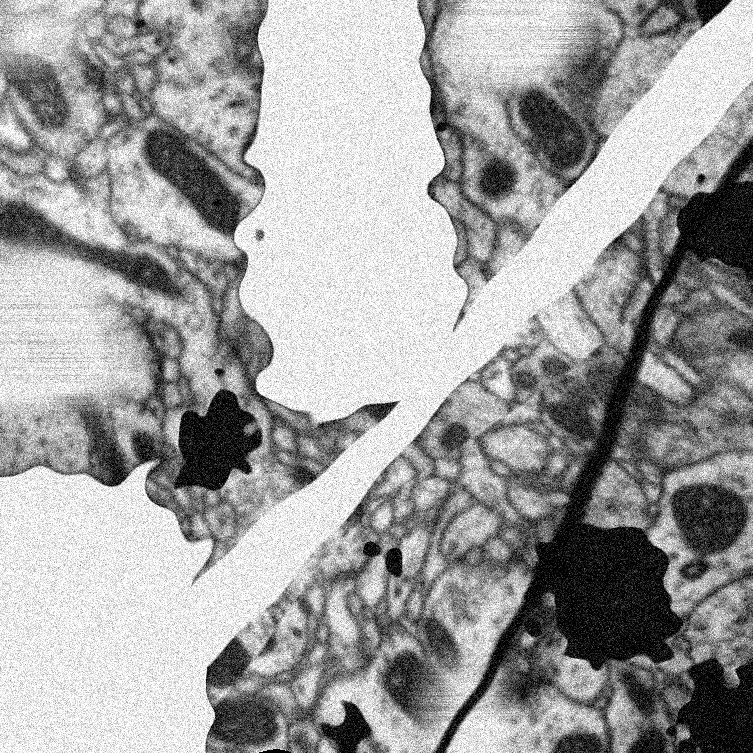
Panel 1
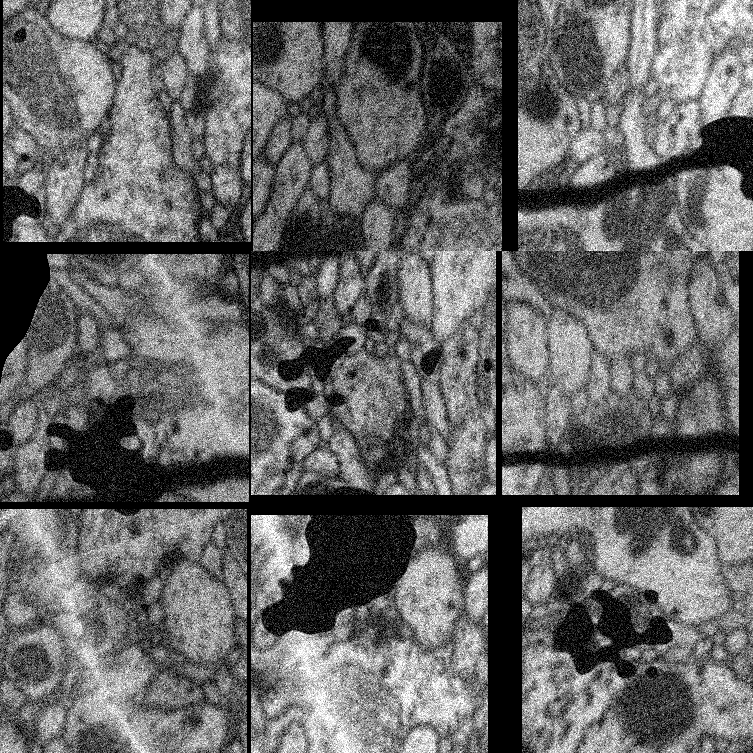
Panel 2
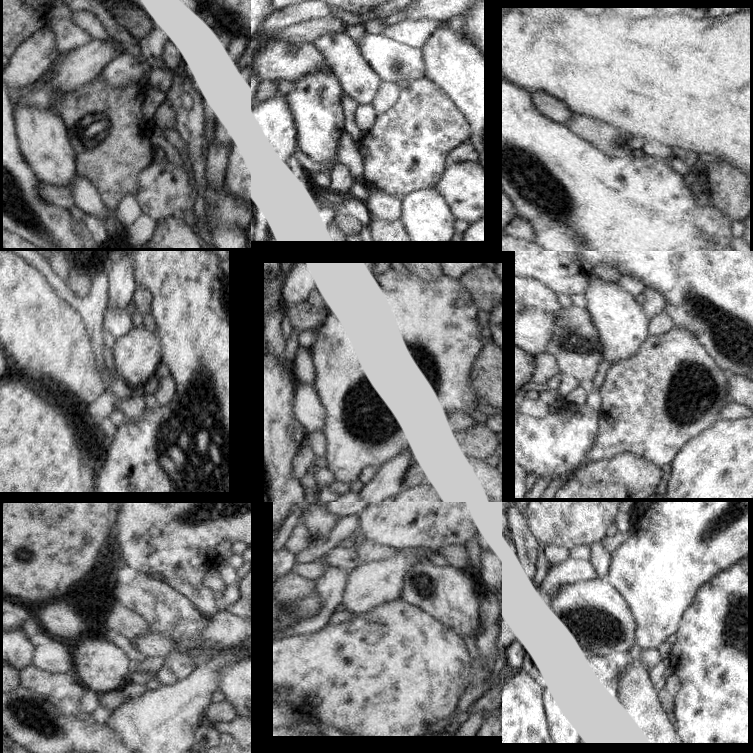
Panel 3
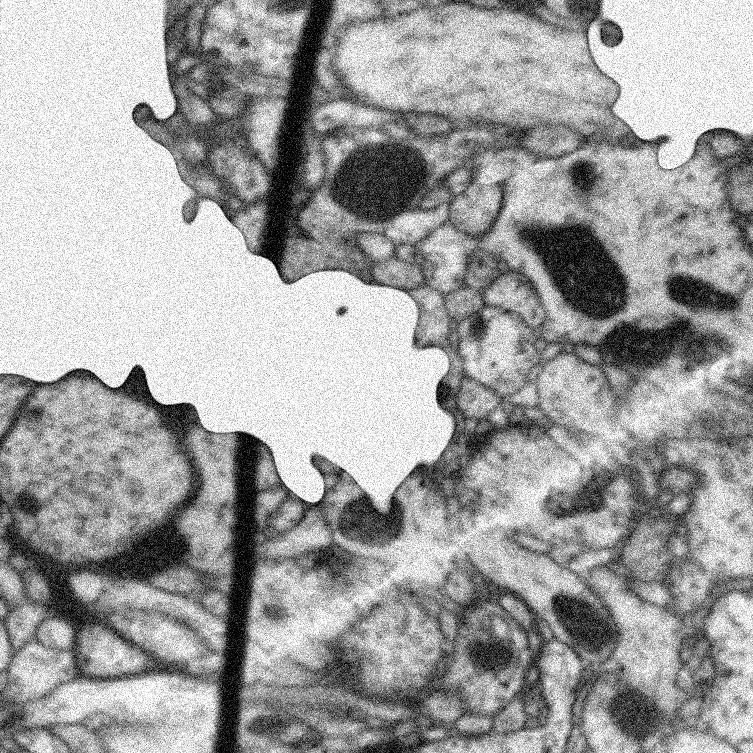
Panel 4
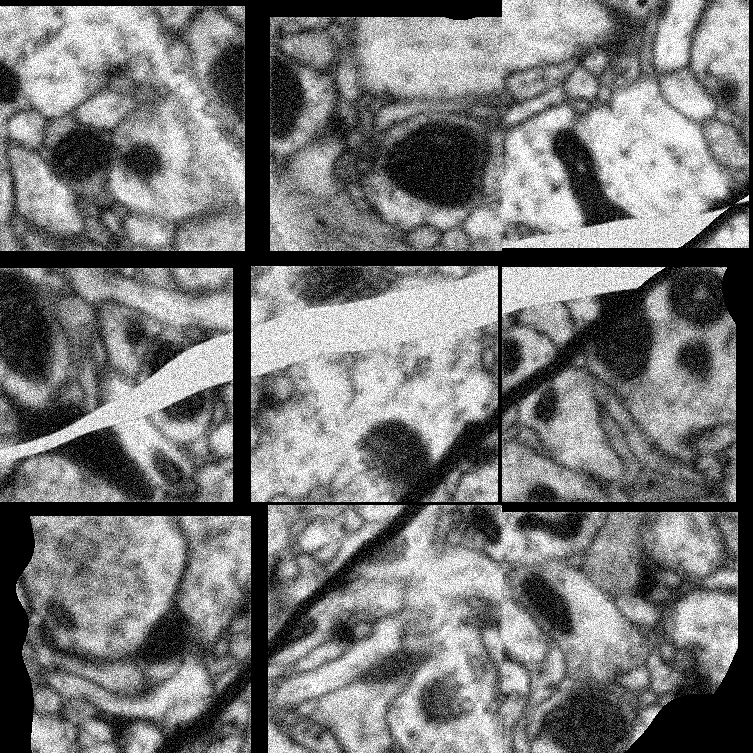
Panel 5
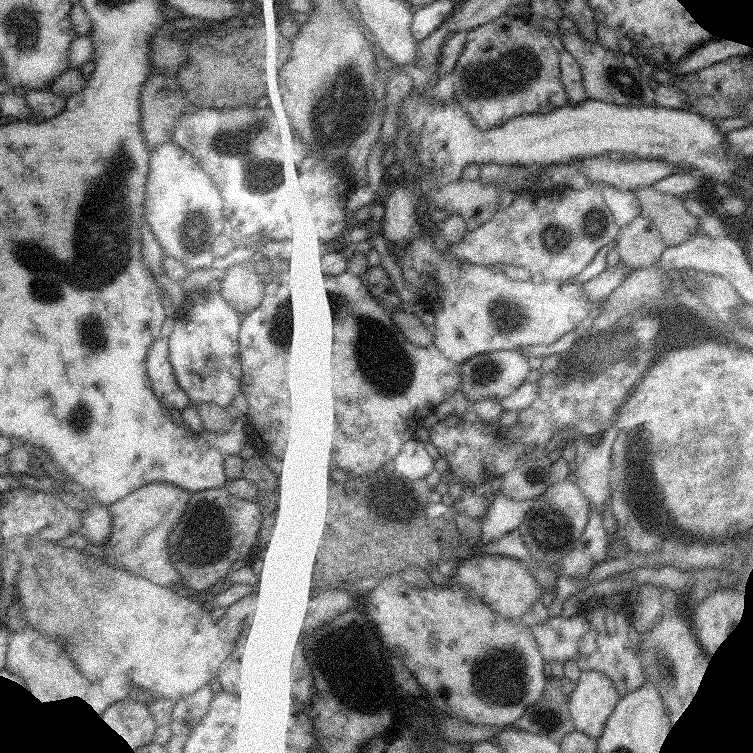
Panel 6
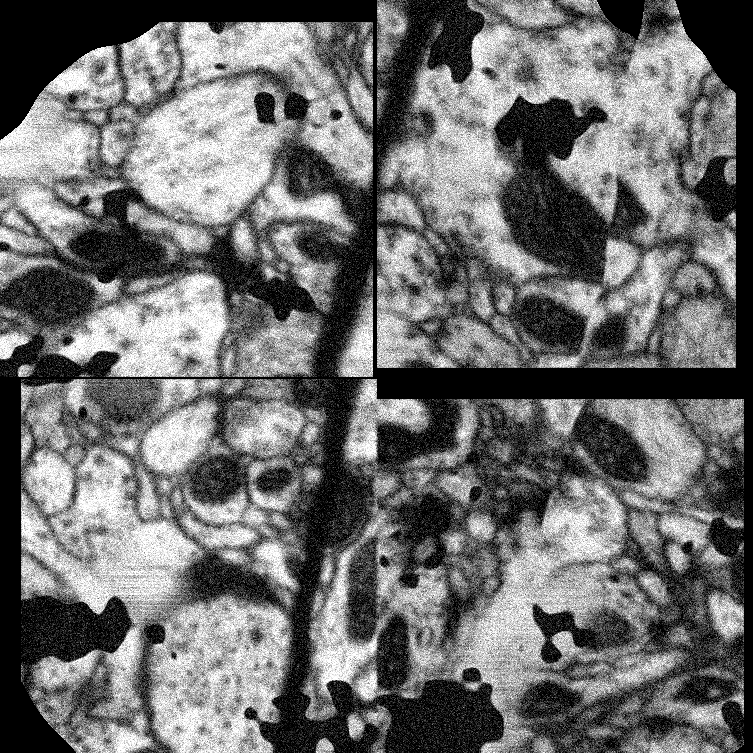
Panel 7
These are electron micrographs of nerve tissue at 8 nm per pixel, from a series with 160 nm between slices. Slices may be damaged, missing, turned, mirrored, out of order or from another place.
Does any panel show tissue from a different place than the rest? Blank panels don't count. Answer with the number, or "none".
2

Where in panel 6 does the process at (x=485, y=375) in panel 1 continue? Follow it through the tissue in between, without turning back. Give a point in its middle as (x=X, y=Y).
(x=204, y=355)

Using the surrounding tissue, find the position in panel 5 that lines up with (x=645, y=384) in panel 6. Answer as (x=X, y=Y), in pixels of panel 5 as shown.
(x=176, y=575)

